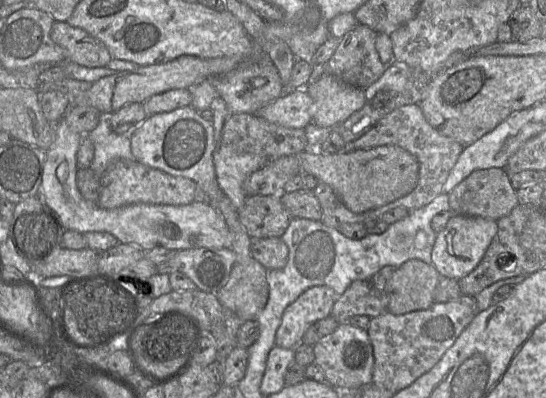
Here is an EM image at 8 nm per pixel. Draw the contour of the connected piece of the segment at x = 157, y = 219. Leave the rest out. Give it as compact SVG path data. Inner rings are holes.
M63 118L54 125L56 137L46 151L37 195L55 214L64 230L82 234L108 232L114 235L119 243L138 246L144 251L156 246L178 251L191 248L232 248L232 236L223 217L205 200L195 200L187 205L137 203L104 209L84 199L76 183L76 154L82 134L72 130Z

